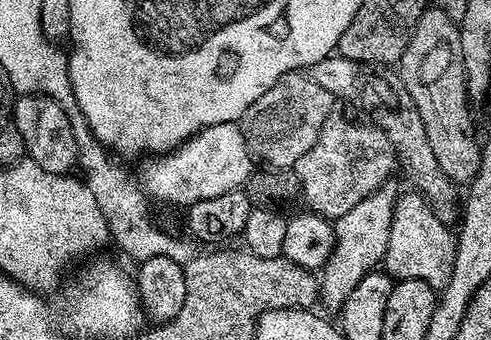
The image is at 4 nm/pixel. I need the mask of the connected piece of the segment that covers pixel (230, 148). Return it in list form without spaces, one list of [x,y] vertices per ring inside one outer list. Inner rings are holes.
[[[238,122],[218,123],[198,131],[192,139],[162,157],[148,158],[141,169],[140,184],[144,192],[165,203],[190,205],[221,193],[238,191],[253,170],[253,156],[247,148],[242,126]]]

